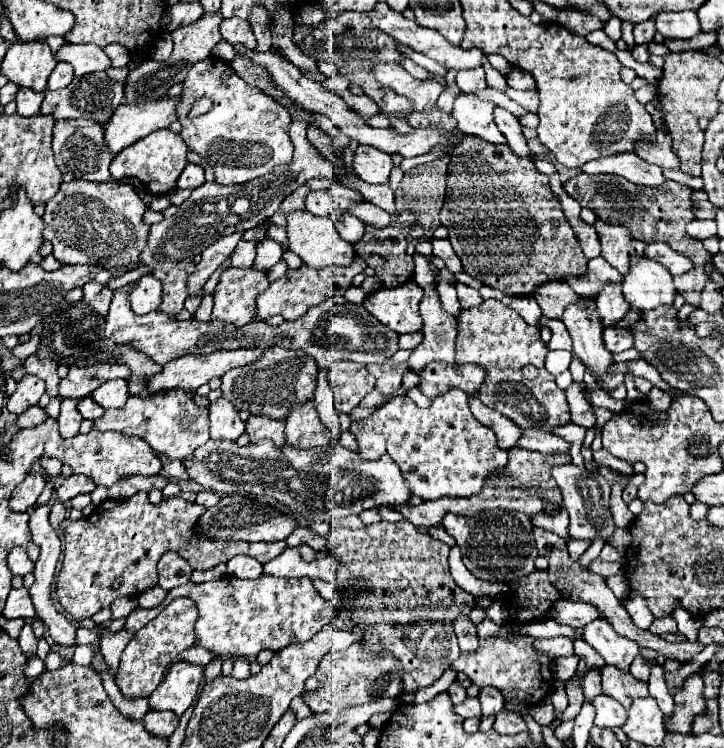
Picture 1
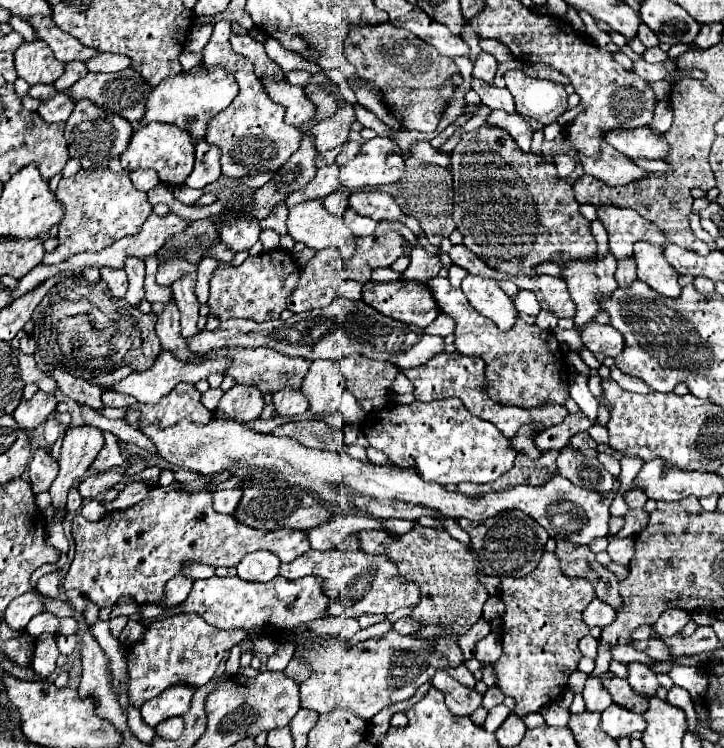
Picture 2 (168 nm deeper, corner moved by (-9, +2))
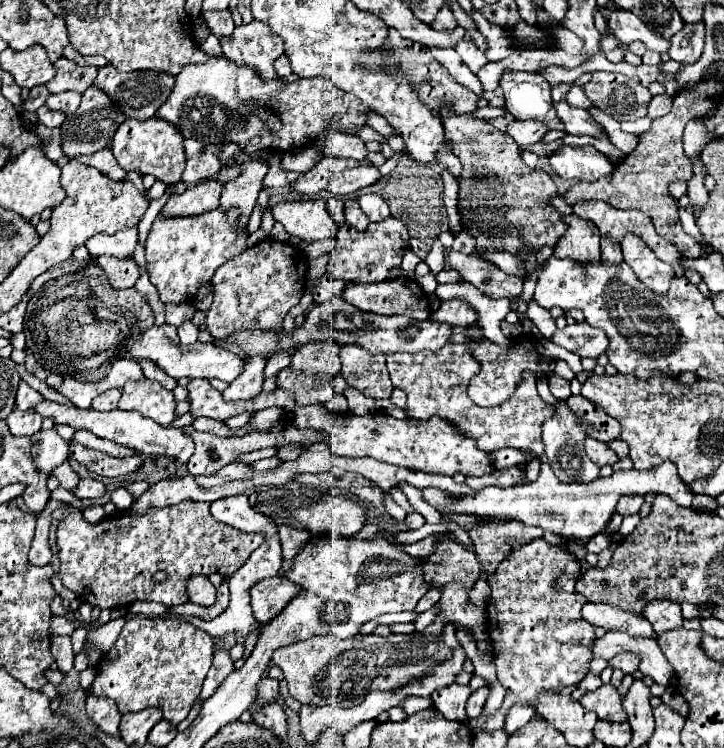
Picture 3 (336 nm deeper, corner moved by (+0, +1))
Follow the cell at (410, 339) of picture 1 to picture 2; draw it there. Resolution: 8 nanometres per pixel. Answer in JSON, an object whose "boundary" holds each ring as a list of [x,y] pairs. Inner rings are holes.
{"boundary":[[[438,316],[430,326],[424,328],[424,332],[440,336],[440,338],[446,338],[446,336],[454,334],[454,320],[450,316]]]}

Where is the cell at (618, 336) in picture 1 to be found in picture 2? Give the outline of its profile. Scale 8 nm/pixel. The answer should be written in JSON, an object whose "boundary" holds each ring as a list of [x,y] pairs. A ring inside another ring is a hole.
{"boundary":[[[594,322],[594,324],[590,324],[590,328],[584,328],[580,332],[580,336],[582,336],[584,346],[590,352],[602,352],[606,356],[616,358],[624,350],[624,336],[612,326]]]}

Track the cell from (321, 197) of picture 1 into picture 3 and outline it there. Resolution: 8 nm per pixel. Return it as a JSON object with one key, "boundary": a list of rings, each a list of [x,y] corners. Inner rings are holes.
{"boundary":[[[337,197],[327,199],[327,209],[329,209],[329,213],[331,213],[331,217],[333,217],[333,221],[335,221],[337,225],[343,225],[343,223],[345,223],[345,215],[343,215],[343,199],[337,199]]]}

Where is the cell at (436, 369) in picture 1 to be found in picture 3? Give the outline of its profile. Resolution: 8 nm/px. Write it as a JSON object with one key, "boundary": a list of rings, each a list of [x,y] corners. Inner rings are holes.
{"boundary":[[[449,343],[439,351],[417,351],[417,353],[387,353],[387,369],[391,381],[397,389],[407,393],[407,417],[427,421],[433,415],[457,427],[463,437],[475,439],[477,447],[483,451],[497,451],[503,447],[513,447],[519,451],[529,451],[535,457],[543,457],[541,425],[549,417],[549,405],[539,397],[535,387],[535,375],[531,371],[523,373],[521,383],[515,393],[493,409],[475,405],[467,397],[467,385],[473,375],[479,373],[481,363],[465,345]]]}

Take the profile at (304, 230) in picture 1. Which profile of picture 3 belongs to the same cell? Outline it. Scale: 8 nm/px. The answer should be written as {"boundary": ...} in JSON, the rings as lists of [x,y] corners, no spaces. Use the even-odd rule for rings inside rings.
{"boundary":[[[323,199],[317,201],[281,201],[273,207],[275,221],[279,221],[285,231],[303,241],[321,241],[337,237],[337,225],[329,217]]]}

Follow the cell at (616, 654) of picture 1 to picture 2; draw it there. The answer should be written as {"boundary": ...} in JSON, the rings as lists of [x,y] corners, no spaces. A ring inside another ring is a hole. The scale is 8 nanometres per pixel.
{"boundary":[[[628,662],[628,684],[646,696],[654,696],[656,688],[658,688],[658,680],[654,676],[654,672],[650,670],[650,666],[642,664],[642,662]]]}

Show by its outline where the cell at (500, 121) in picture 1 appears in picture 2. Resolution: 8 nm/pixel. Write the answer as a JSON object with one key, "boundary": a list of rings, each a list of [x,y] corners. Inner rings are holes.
{"boundary":[[[472,80],[472,90],[476,90],[482,98],[482,104],[488,108],[502,108],[508,114],[518,114],[512,94],[506,88],[498,88],[494,84],[482,84],[480,80]]]}

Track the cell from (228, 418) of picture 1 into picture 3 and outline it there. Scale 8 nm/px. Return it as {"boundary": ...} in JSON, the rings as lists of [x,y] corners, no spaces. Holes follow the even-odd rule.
{"boundary":[[[263,355],[247,357],[241,375],[223,391],[225,401],[249,399],[249,397],[255,397],[257,393],[261,393],[261,389],[263,389],[265,363],[267,363],[267,359]]]}

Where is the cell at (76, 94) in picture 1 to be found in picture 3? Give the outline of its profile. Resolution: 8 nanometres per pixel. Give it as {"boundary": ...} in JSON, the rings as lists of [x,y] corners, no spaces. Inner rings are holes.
{"boundary":[[[105,65],[99,69],[95,85],[109,93],[109,97],[117,103],[117,107],[123,111],[127,119],[149,119],[157,113],[157,109],[167,101],[169,93],[173,91],[175,77],[169,73],[155,73],[155,71],[133,71],[133,73],[121,73],[113,65]]]}

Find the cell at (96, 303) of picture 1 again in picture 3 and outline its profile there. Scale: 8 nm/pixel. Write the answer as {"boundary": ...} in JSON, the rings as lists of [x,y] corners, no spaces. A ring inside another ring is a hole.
{"boundary":[[[101,255],[97,259],[99,267],[105,269],[107,279],[111,285],[115,285],[115,289],[127,289],[133,287],[135,281],[141,277],[141,269],[135,263],[133,257],[125,257],[125,259],[117,259],[111,255]]]}

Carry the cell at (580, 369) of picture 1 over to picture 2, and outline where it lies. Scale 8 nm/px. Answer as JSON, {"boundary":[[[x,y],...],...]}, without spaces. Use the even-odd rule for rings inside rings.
{"boundary":[[[556,327],[553,332],[559,342],[567,341],[569,349],[580,356],[583,343],[578,331],[575,328],[571,330],[563,330]]]}

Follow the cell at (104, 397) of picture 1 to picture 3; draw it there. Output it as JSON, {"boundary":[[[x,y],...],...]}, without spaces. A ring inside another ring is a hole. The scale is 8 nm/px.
{"boundary":[[[109,389],[107,393],[101,393],[99,397],[95,397],[91,407],[97,411],[113,411],[117,409],[119,397],[121,397],[121,389]]]}

